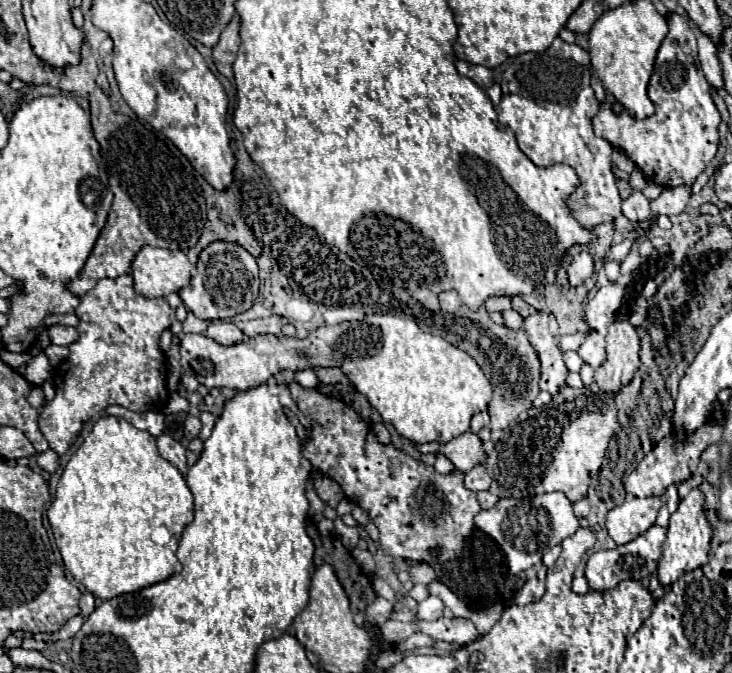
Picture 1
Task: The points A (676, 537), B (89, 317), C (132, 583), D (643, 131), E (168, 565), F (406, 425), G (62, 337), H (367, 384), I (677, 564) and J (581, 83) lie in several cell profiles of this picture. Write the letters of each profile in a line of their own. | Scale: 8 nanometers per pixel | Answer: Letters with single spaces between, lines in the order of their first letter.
A I
B
C E
D
F H
G
J

